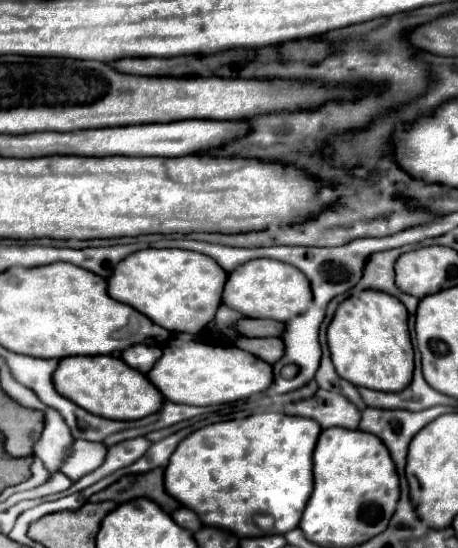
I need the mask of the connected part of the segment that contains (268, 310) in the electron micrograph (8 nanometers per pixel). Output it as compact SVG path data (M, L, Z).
M252 259L242 263L228 275L228 281L222 291L222 303L242 313L244 317L274 319L282 323L292 319L292 315L306 311L310 301L312 289L306 275L296 267L280 263L276 259Z

